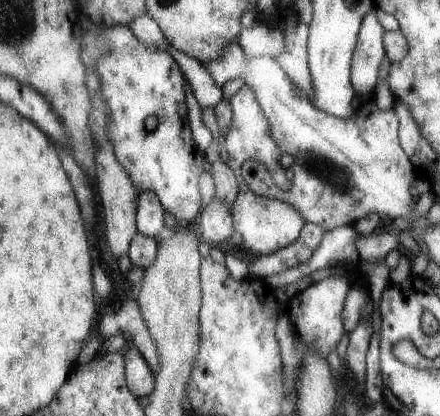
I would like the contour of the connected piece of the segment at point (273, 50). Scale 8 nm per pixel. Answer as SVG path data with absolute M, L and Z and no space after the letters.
M261 24L259 28L241 30L237 34L237 44L247 58L253 58L253 56L273 58L283 48L283 36L281 36L281 32L273 30L269 24L265 24L265 26Z

